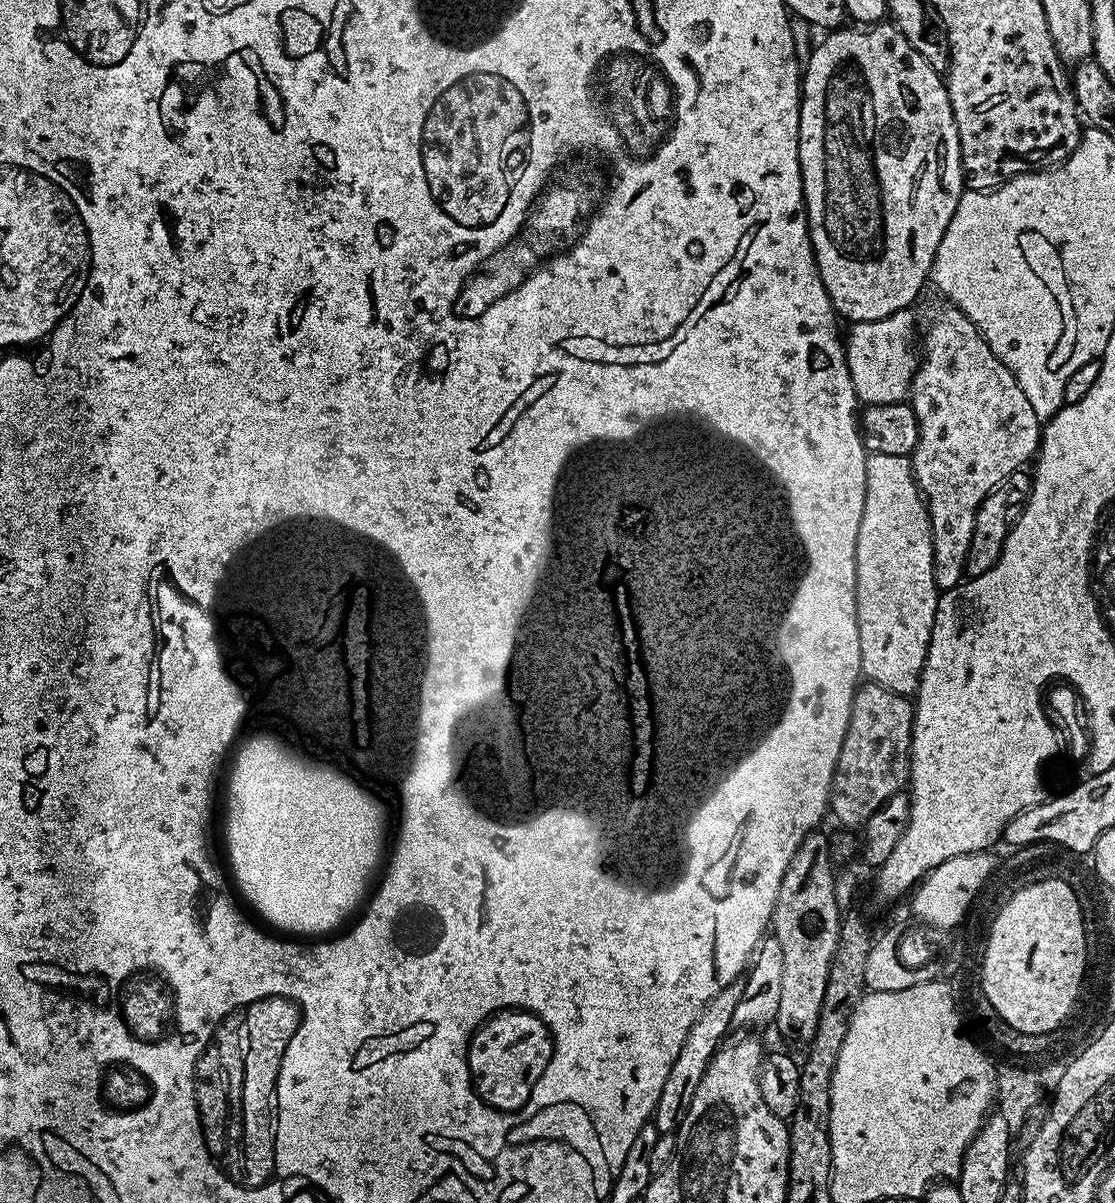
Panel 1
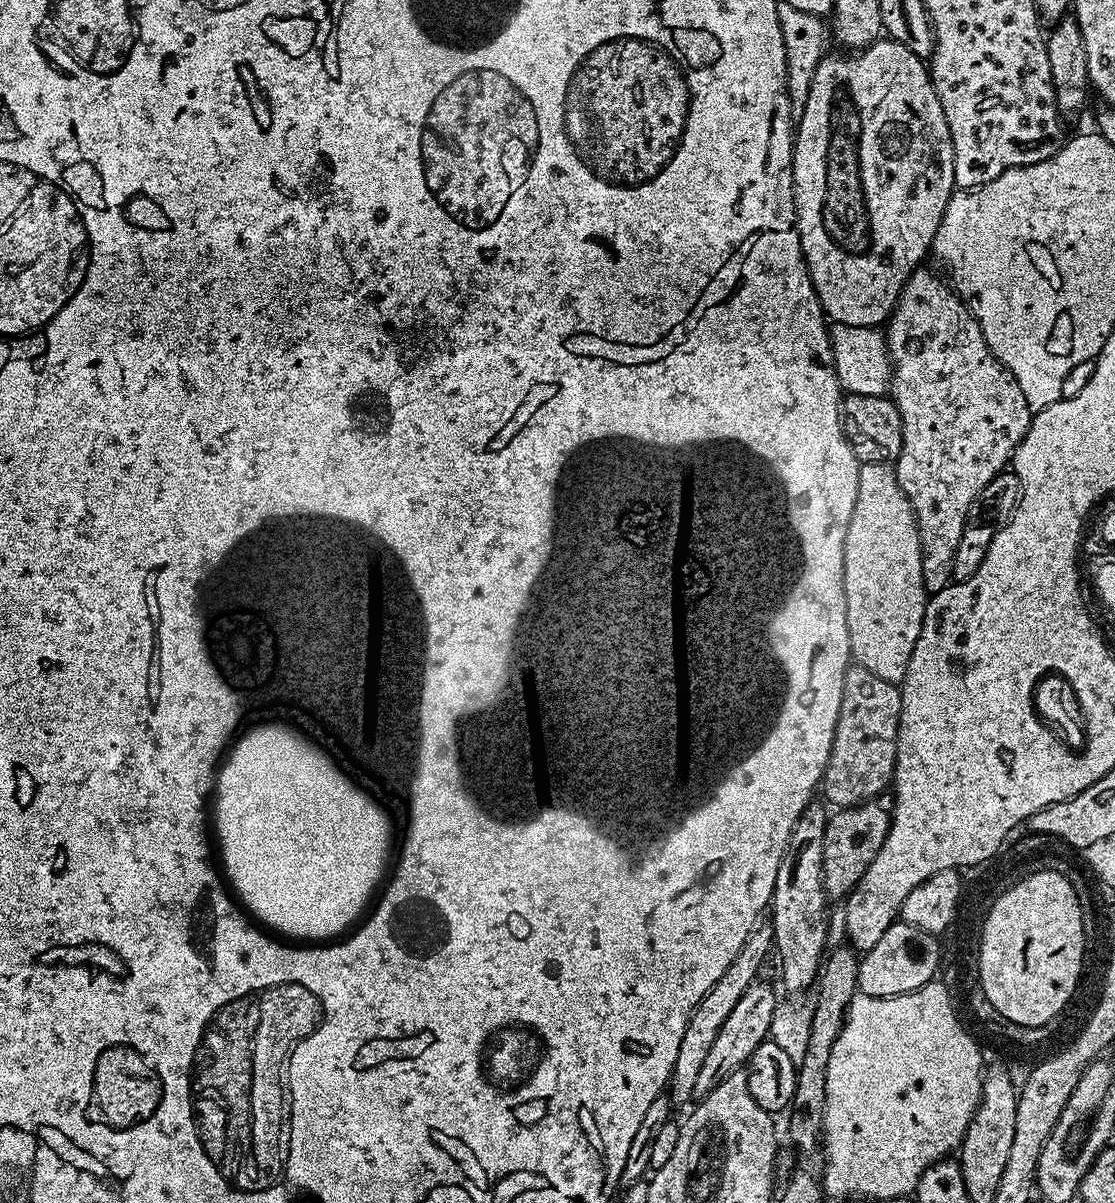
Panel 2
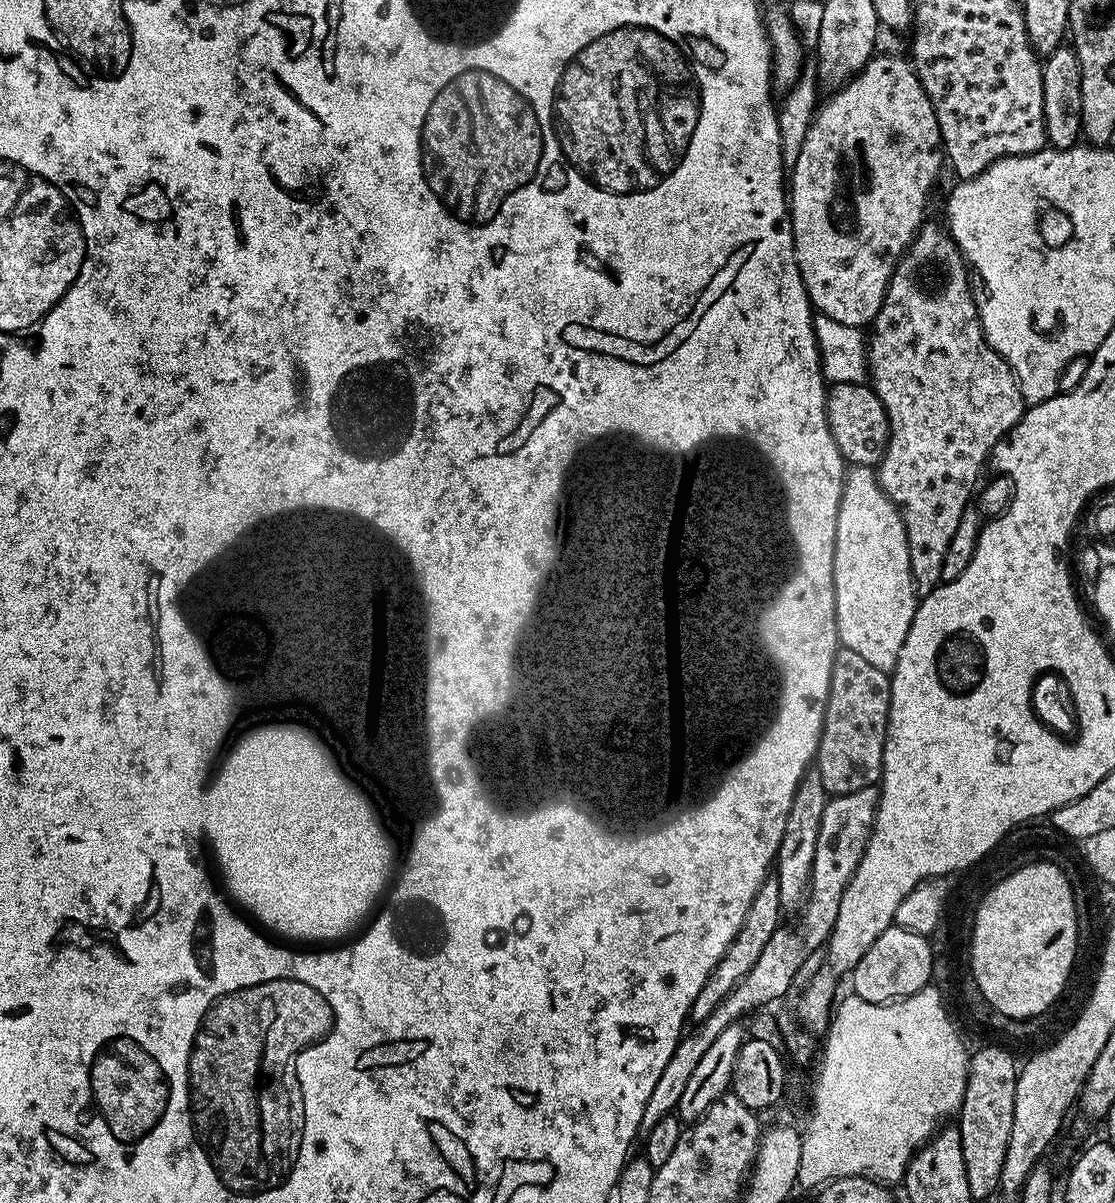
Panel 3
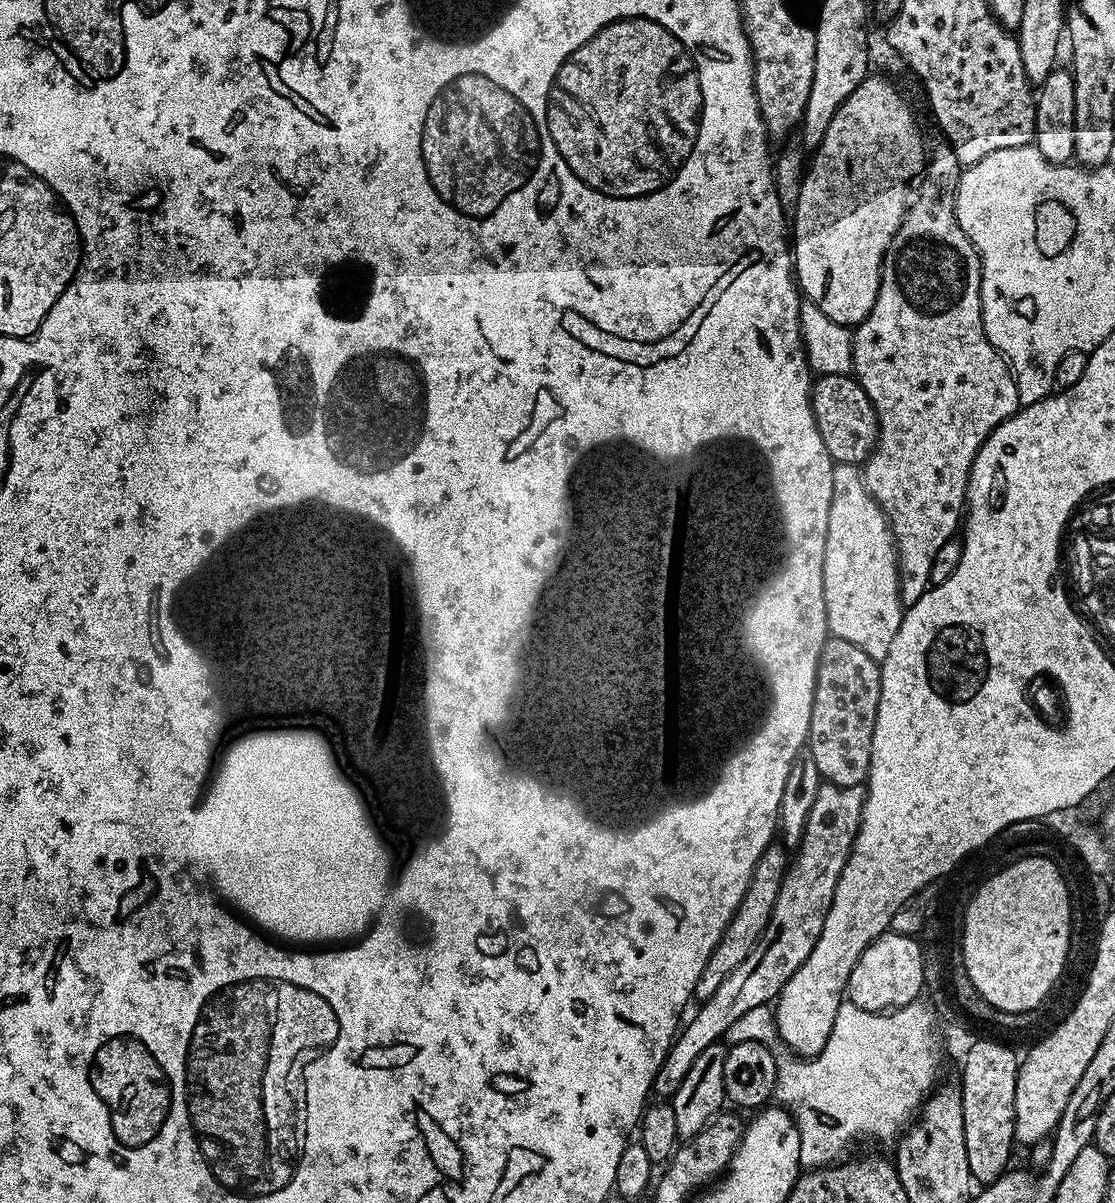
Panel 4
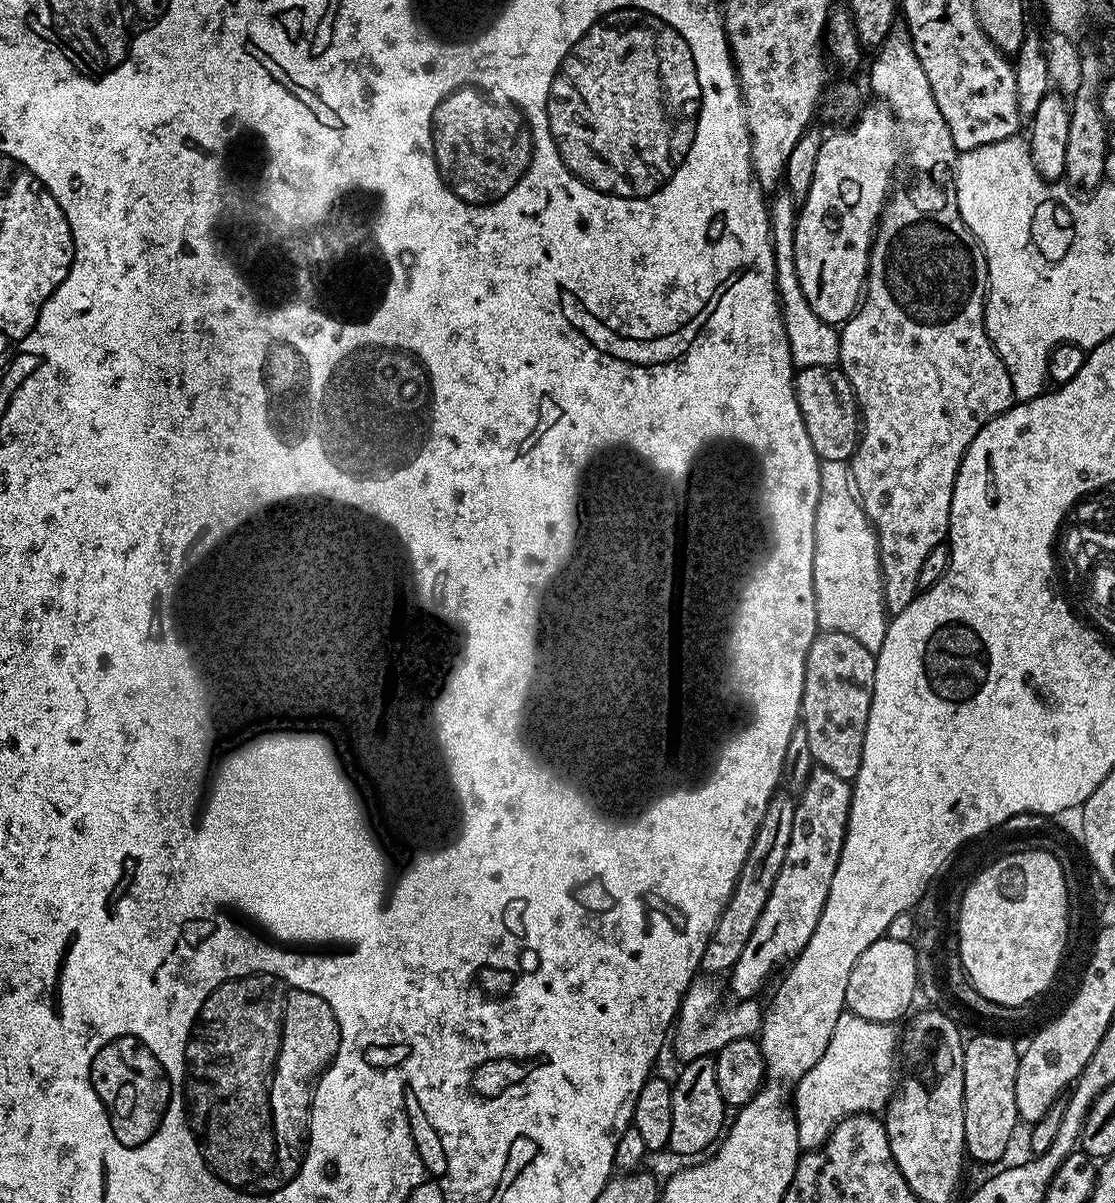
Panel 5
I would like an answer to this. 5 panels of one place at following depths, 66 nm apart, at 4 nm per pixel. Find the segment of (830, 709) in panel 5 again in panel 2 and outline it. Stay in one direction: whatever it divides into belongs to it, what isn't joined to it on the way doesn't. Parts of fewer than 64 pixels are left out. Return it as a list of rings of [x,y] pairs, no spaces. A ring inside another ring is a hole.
[[[853,663],[848,667],[842,686],[838,722],[834,726],[834,742],[830,746],[830,756],[824,767],[822,781],[822,793],[825,796],[823,799],[829,805],[836,804],[832,806],[837,809],[855,808],[858,804],[877,799],[887,788],[889,791],[896,775],[896,739],[901,710],[902,698],[897,685],[886,682],[886,678],[878,678],[878,674],[870,674],[870,670],[860,664]]]

